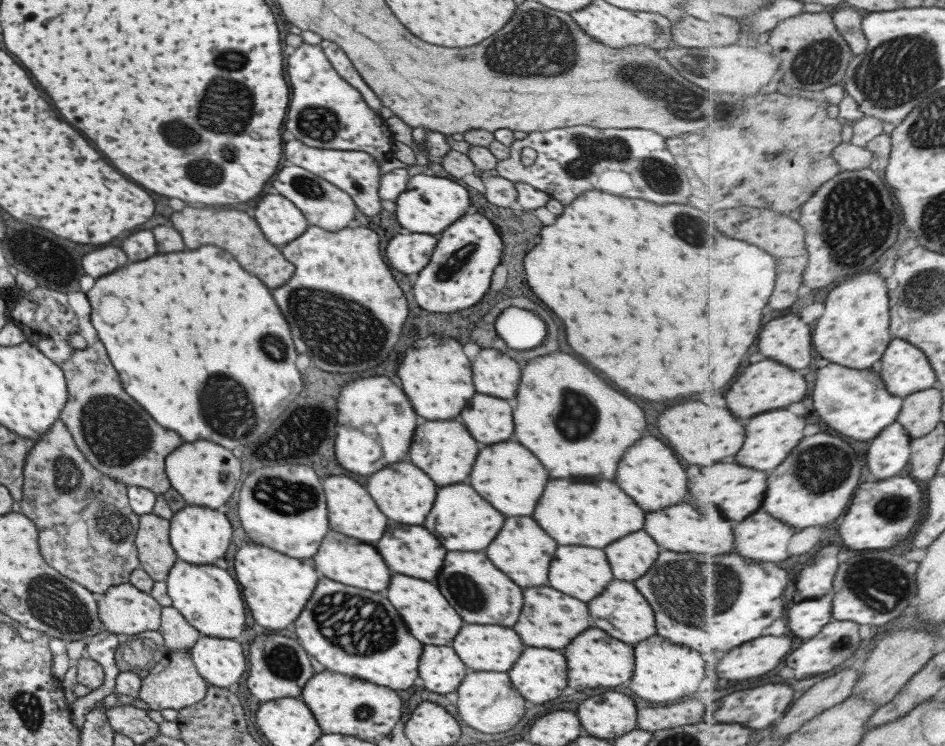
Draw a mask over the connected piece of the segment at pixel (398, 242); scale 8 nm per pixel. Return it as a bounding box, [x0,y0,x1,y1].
[385,234,435,274]

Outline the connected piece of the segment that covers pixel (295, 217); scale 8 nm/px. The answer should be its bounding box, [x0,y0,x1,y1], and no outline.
[253,194,307,246]

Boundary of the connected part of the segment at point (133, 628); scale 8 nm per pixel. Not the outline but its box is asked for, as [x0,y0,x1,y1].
[96,582,160,636]

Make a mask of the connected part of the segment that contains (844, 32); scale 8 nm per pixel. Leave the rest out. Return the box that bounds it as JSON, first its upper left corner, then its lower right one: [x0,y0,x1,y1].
[832,6,868,55]

